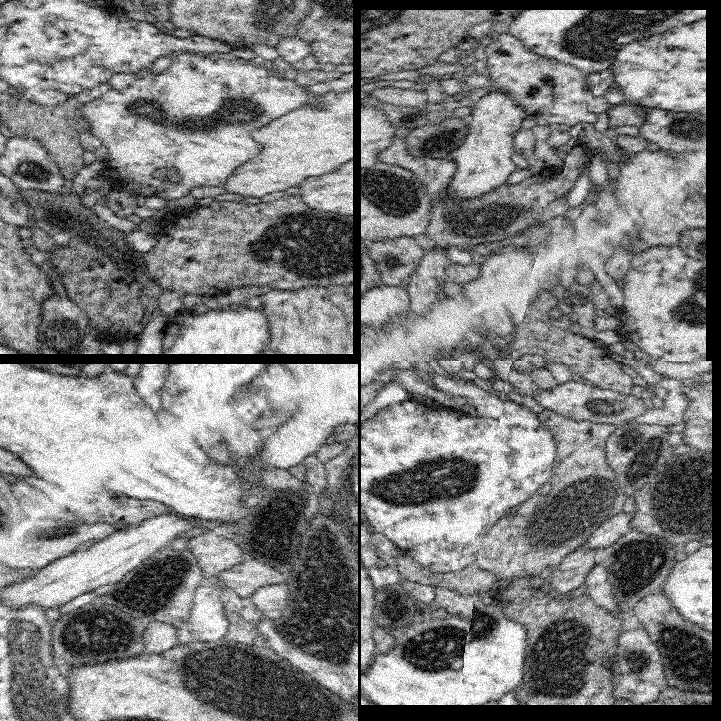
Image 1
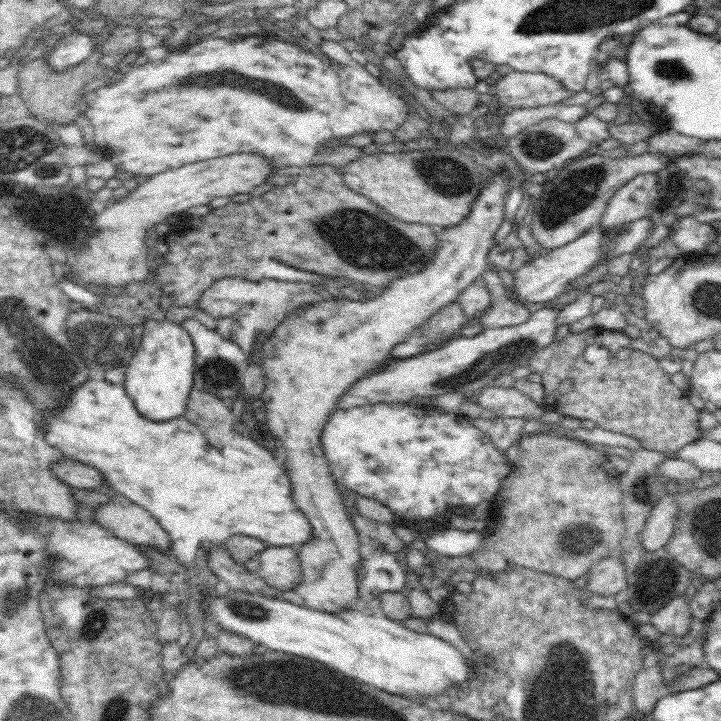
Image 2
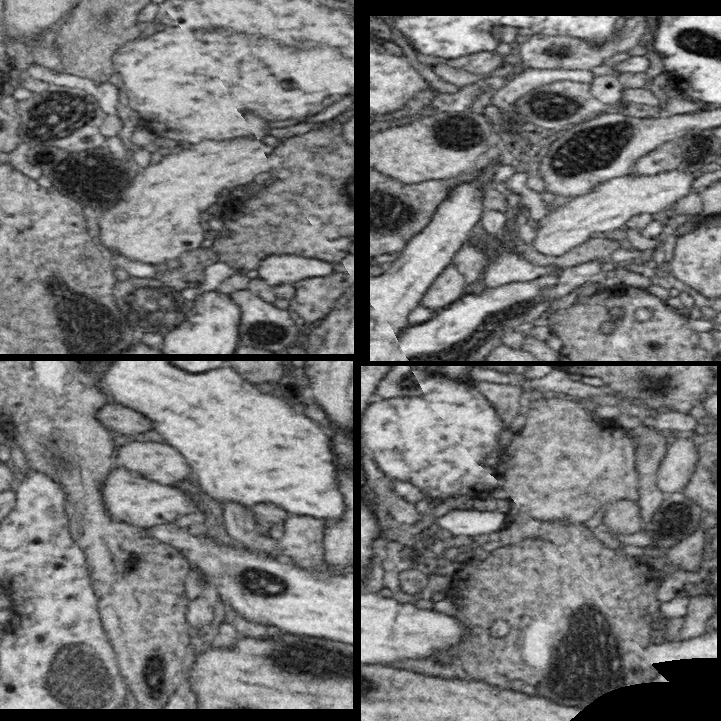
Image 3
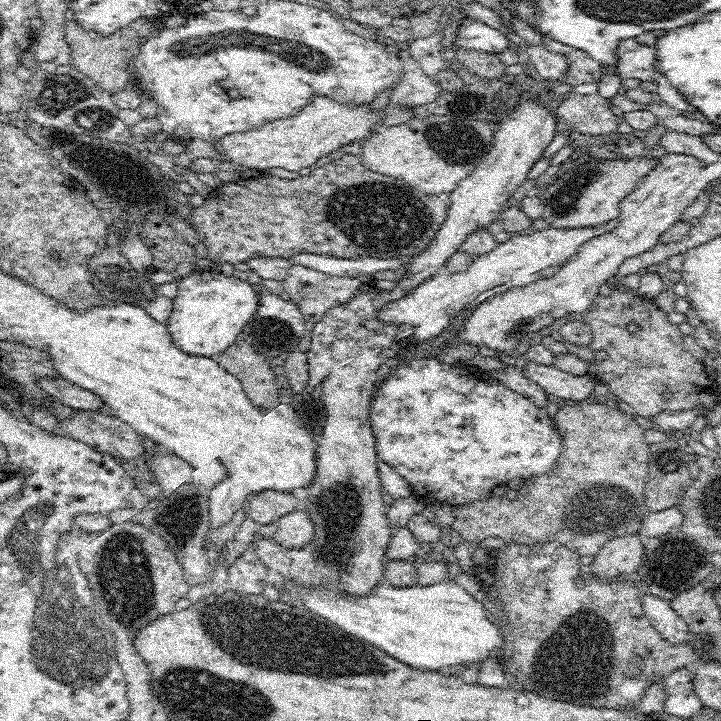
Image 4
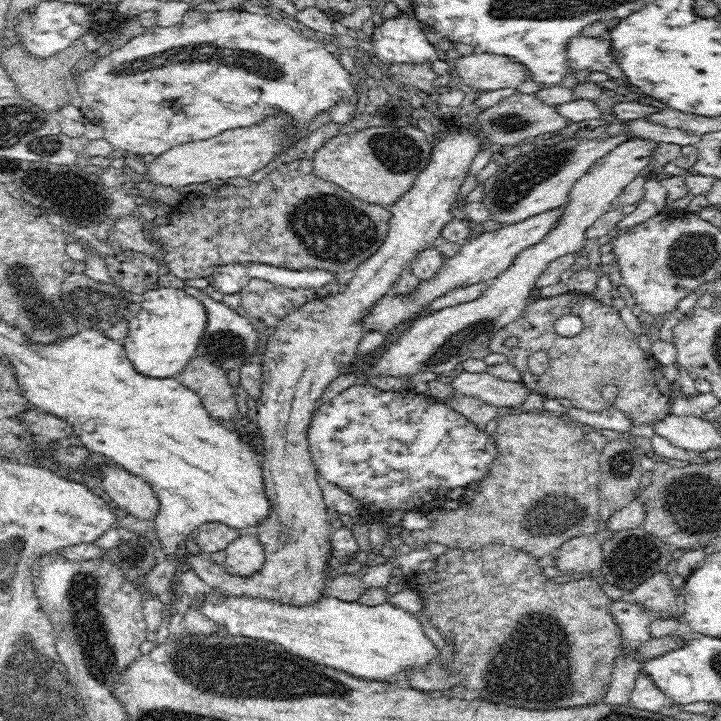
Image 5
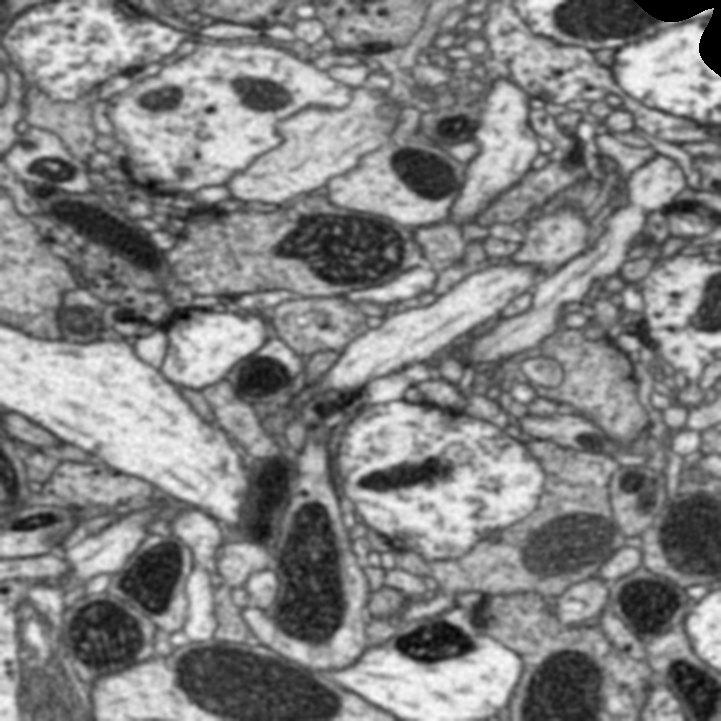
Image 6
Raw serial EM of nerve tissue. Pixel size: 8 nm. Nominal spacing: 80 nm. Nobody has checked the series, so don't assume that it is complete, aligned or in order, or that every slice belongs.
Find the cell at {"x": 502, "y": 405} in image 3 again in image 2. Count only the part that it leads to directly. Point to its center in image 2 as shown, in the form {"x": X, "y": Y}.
{"x": 505, "y": 431}

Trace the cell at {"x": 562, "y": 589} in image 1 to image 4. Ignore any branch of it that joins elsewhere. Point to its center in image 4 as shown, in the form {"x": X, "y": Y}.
{"x": 620, "y": 557}

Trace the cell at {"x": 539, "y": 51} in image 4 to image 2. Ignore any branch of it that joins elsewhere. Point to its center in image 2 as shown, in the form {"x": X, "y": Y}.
{"x": 518, "y": 90}

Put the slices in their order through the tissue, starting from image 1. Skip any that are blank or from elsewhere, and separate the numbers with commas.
1, 6, 4, 5, 2, 3

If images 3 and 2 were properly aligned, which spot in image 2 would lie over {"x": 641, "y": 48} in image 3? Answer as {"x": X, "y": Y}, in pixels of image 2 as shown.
{"x": 617, "y": 80}

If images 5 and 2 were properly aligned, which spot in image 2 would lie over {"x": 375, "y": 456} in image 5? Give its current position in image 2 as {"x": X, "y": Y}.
{"x": 401, "y": 469}

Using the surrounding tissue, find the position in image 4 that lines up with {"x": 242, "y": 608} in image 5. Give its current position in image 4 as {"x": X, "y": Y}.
{"x": 289, "y": 581}

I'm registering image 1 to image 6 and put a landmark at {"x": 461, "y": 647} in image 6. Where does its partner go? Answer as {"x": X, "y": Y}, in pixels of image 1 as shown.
{"x": 457, "y": 653}

